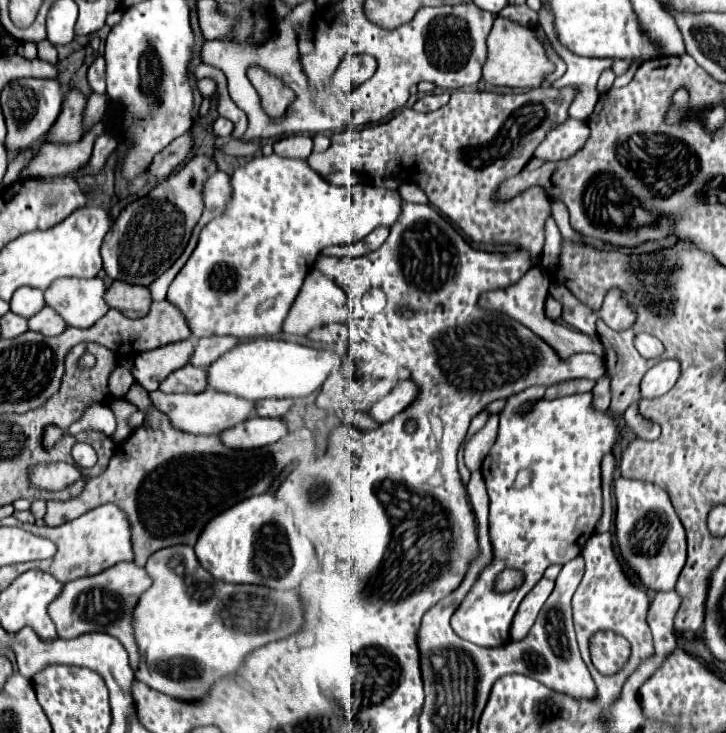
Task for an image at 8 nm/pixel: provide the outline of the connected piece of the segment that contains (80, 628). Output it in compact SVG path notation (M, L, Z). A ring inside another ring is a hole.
M118 563L98 575L66 583L60 595L48 605L48 615L52 617L58 635L64 639L74 639L92 631L102 631L116 637L128 651L129 664L136 667L138 649L132 635L132 611L140 595L150 587L150 583L152 579L148 579L148 573L142 567L134 563Z

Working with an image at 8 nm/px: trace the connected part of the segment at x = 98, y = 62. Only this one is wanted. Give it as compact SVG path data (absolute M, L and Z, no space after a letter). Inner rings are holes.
M102 55L94 59L94 63L88 69L88 83L94 93L104 93L106 91L106 61Z

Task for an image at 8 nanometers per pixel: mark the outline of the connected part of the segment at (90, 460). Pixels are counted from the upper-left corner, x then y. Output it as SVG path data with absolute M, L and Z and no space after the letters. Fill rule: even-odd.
M76 443L71 453L75 464L82 469L94 466L98 460L96 451L87 443Z

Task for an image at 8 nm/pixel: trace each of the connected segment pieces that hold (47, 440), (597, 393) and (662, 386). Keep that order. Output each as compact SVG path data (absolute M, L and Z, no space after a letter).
M48 426L43 436L43 445L46 449L52 448L60 439L63 431L55 426Z
M608 375L600 377L592 393L594 393L594 407L600 411L606 411L610 407L610 377Z
M664 361L654 365L640 383L640 395L650 399L650 397L660 397L668 393L678 379L678 373L680 373L678 369L680 367L674 361Z

